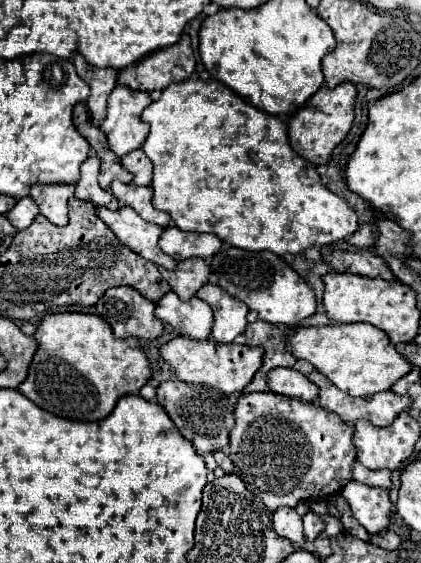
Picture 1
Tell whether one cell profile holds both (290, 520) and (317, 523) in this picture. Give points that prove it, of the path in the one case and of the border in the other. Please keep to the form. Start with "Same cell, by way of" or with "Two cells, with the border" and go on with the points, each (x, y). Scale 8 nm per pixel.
Two cells, with the border (303, 516), (303, 527), (306, 535), (305, 548)

